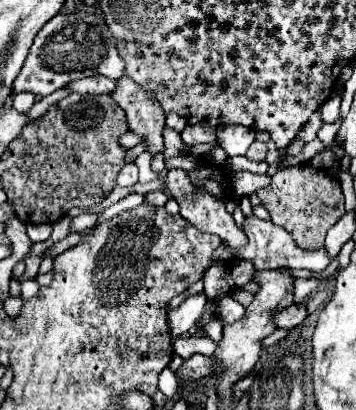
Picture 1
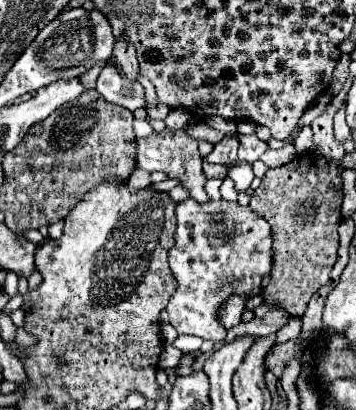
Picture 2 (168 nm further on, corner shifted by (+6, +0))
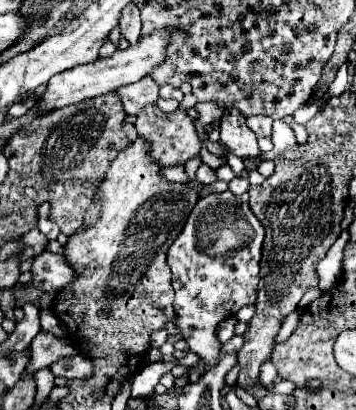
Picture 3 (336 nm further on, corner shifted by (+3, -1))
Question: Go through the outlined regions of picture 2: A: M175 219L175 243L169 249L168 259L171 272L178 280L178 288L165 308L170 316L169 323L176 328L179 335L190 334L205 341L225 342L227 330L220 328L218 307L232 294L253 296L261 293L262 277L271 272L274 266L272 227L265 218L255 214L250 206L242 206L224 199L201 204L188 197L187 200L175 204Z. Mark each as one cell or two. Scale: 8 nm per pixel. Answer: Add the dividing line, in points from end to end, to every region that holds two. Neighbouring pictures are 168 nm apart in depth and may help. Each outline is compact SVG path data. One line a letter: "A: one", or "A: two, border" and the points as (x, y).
A: one

